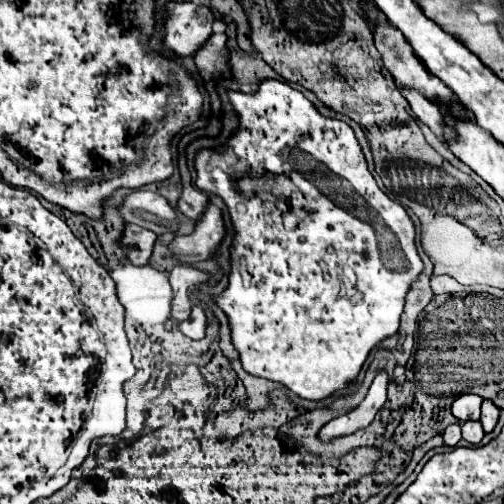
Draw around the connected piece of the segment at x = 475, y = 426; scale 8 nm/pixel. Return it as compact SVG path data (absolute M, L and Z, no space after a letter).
M469 420L469 422L461 424L461 430L463 430L463 440L467 440L469 444L479 444L481 438L485 436L479 420Z

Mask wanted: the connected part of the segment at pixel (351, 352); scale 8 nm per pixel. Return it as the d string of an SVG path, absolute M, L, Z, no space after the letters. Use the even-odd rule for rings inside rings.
M265 78L261 82L257 82L257 90L247 94L247 92L241 92L241 90L227 90L227 96L229 96L229 102L239 118L239 126L235 130L235 134L231 136L231 154L227 156L221 156L217 162L209 160L209 152L207 150L199 150L193 164L195 164L195 170L197 170L197 180L195 180L195 186L199 190L205 190L205 192L213 192L217 196L223 198L225 206L229 208L229 218L231 218L231 228L233 228L233 244L229 248L229 254L231 254L231 264L235 268L245 268L249 274L229 274L229 284L227 288L213 296L213 300L217 302L217 306L225 312L225 316L229 318L229 326L231 326L231 342L235 346L235 350L239 352L239 360L241 360L241 366L243 370L247 370L249 374L253 376L259 376L259 378L267 378L267 380L273 380L273 382L279 382L283 386L287 386L293 394L297 394L299 398L303 400L311 400L311 402L319 402L319 400L325 400L329 398L331 394L339 392L339 390L345 390L349 388L351 384L355 384L359 372L361 372L361 366L365 364L369 352L379 346L383 340L395 336L399 332L399 322L401 322L401 314L403 314L403 306L405 306L405 296L407 292L411 290L413 282L419 278L419 274L423 272L423 260L417 252L417 246L415 246L415 224L413 220L409 218L407 210L391 200L375 182L373 174L369 172L367 168L367 160L365 160L365 154L355 138L355 132L349 124L345 124L343 120L337 120L337 118L327 118L323 116L315 104L311 104L303 92L299 92L297 88L289 86L287 82L283 80L273 80L273 78ZM335 176L343 178L349 182L349 186L361 196L363 204L361 202L345 202L343 206L335 204L335 198L337 198L337 192L335 192ZM289 208L301 208L307 212L305 220L295 228L295 230L285 230L283 228L283 212L287 212ZM389 230L395 240L383 240L383 232ZM319 260L325 260L329 264L329 282L323 278L323 272L319 268Z

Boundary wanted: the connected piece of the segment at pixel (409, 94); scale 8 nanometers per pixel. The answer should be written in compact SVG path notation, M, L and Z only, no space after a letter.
M403 90L401 94L407 98L413 114L415 114L425 126L429 126L431 132L433 132L439 140L445 142L445 124L441 124L441 110L439 110L433 102L429 102L425 96L421 96L419 92L415 92L415 90Z

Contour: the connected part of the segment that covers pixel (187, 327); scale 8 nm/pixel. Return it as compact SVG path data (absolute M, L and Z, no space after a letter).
M195 306L195 308L191 310L189 320L185 320L185 322L179 324L179 330L181 330L185 336L189 336L191 340L201 340L201 338L205 336L205 324L207 324L207 318L205 318L203 308L201 308L201 306Z

